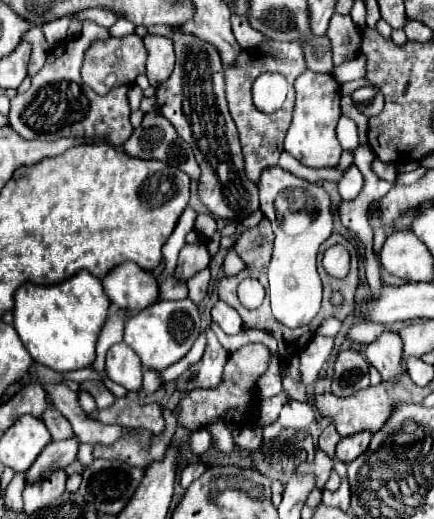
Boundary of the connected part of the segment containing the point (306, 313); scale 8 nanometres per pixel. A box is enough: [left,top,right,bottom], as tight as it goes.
[259,166,333,328]

